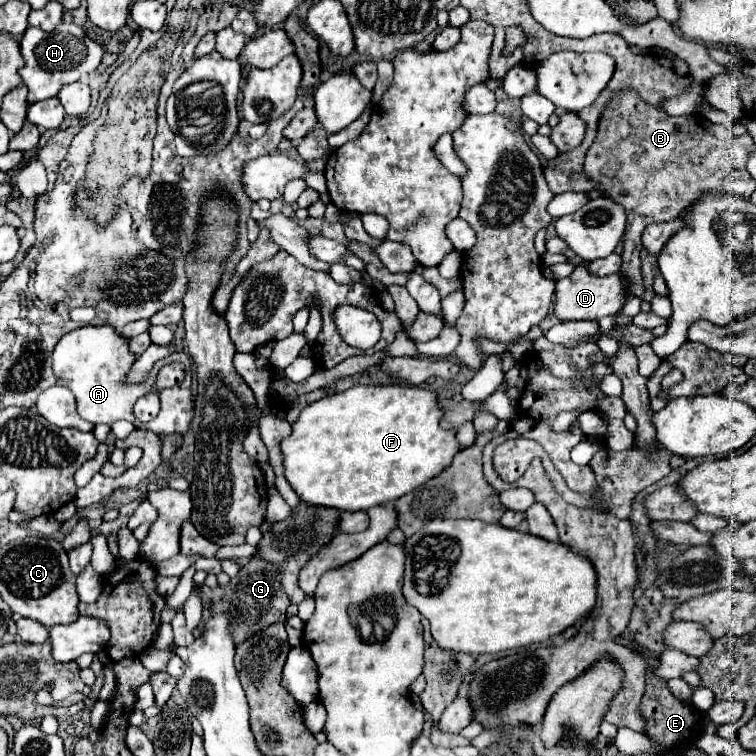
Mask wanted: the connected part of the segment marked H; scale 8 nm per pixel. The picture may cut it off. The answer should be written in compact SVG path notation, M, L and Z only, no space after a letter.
M59 23L51 33L45 33L37 27L29 27L19 41L19 49L25 59L25 67L19 71L19 75L29 89L29 103L55 97L61 85L79 81L83 73L93 73L103 57L103 47L89 39L85 31L75 23Z

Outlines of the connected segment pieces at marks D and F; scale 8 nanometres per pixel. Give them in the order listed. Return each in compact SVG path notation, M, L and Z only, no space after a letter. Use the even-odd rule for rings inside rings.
M579 265L569 277L555 283L555 315L559 317L559 321L599 321L601 317L615 315L623 305L625 285L621 285L617 273L607 277L593 277L585 269L585 265Z
M355 385L355 387L351 387L343 393L335 393L331 397L319 399L315 403L309 403L301 411L297 423L291 425L291 435L281 441L285 479L293 487L293 491L301 497L301 501L305 501L309 505L317 505L317 507L333 507L333 509L339 509L339 511L367 511L373 505L391 503L391 501L407 495L415 487L423 485L431 477L437 477L437 473L441 473L441 469L445 469L449 465L449 461L453 461L453 455L459 451L459 443L455 439L455 433L449 433L449 431L441 429L439 419L441 419L441 409L435 401L435 393L429 391L429 389L423 389L423 387L411 387L411 385L369 385L369 387L367 385Z

